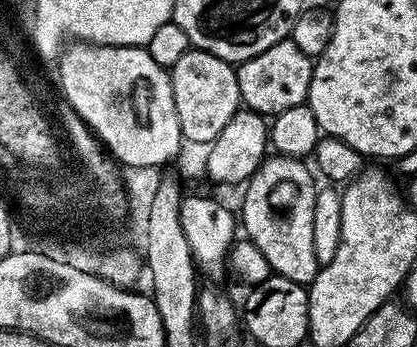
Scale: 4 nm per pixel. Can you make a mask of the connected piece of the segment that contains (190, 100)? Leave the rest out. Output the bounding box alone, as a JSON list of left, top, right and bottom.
[169,49,242,145]

